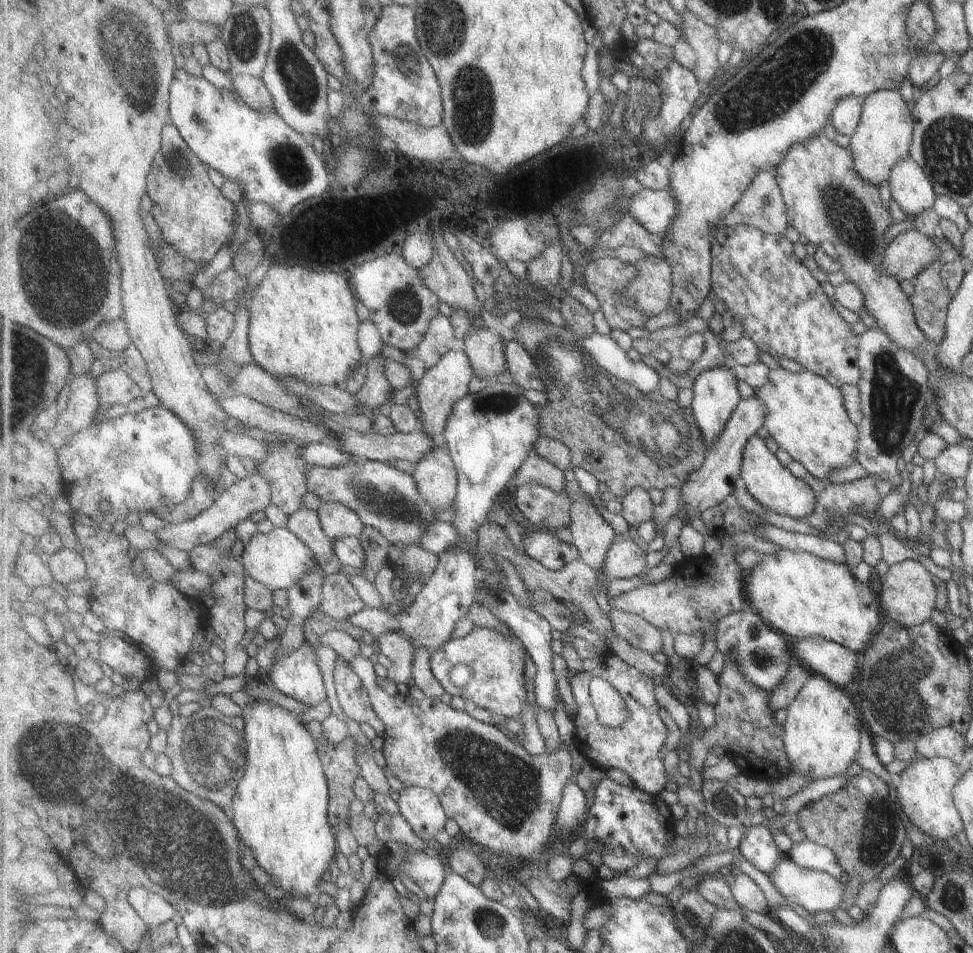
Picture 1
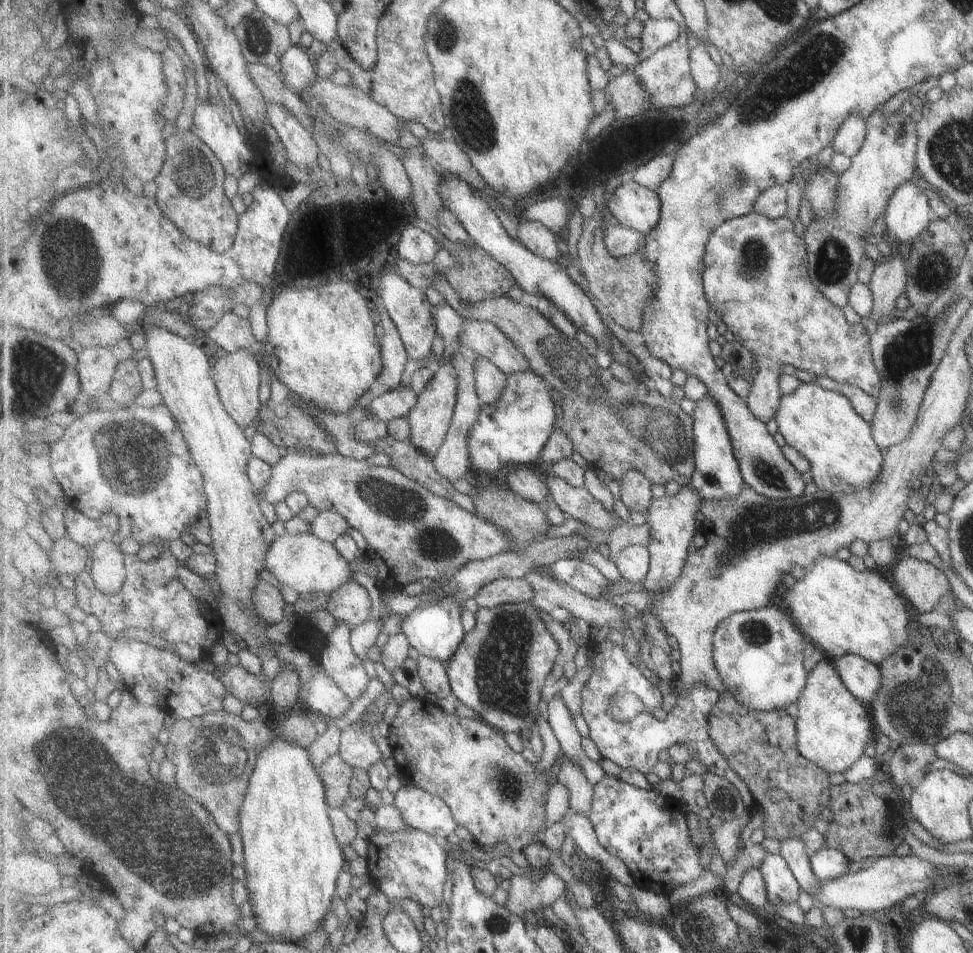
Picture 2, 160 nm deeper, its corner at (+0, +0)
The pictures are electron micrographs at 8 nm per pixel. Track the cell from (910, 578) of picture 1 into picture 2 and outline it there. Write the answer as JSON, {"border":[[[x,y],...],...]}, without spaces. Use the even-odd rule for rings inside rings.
{"border":[[[902,558],[893,568],[894,588],[919,614],[931,611],[935,602],[950,590],[942,570],[915,558]]]}

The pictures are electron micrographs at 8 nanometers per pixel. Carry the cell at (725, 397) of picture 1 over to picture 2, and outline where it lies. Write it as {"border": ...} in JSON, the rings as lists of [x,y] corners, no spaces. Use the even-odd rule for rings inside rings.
{"border":[[[705,396],[696,403],[692,418],[695,420],[695,468],[694,477],[690,486],[699,490],[704,501],[721,500],[721,498],[738,498],[746,490],[738,459],[735,455],[734,444],[731,443],[729,428],[727,428],[726,415],[719,406],[717,398]]]}

